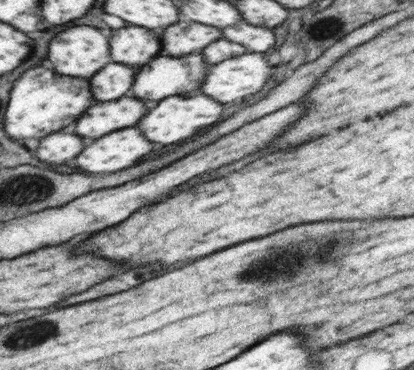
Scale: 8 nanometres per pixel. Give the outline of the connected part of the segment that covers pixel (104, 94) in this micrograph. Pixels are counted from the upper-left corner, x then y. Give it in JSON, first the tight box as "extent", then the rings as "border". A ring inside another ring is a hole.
{"extent":[90,63,136,101],"border":[[[112,63],[106,69],[101,69],[98,75],[90,77],[93,97],[98,101],[114,101],[128,95],[128,89],[132,90],[136,69],[132,71],[128,65]]]}

